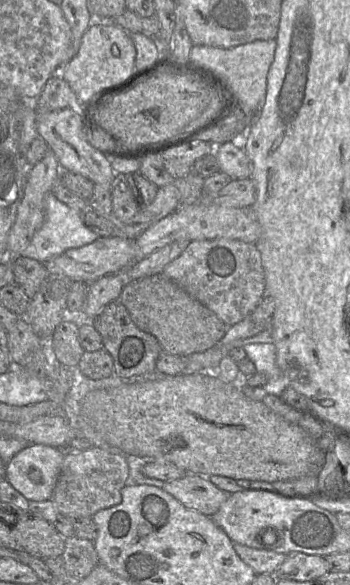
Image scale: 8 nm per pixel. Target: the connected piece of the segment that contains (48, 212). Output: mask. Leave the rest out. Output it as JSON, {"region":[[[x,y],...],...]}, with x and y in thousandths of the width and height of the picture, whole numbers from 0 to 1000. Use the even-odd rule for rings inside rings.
{"region":[[[137,328],[126,340],[129,378],[100,398],[83,421],[63,438],[134,450],[154,439],[174,436],[203,424],[226,424],[280,409],[280,402],[260,395],[237,379],[231,369],[163,340],[151,328]]]}

